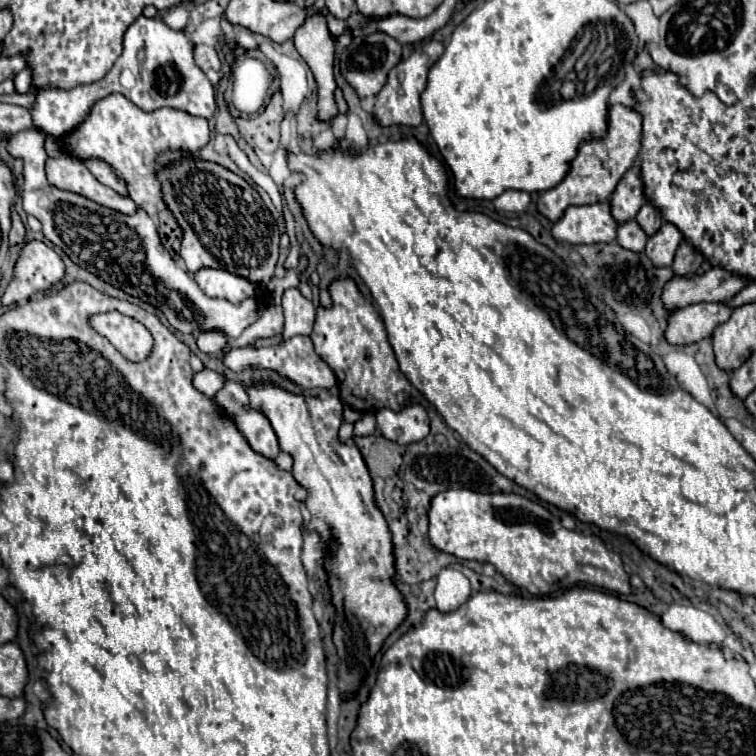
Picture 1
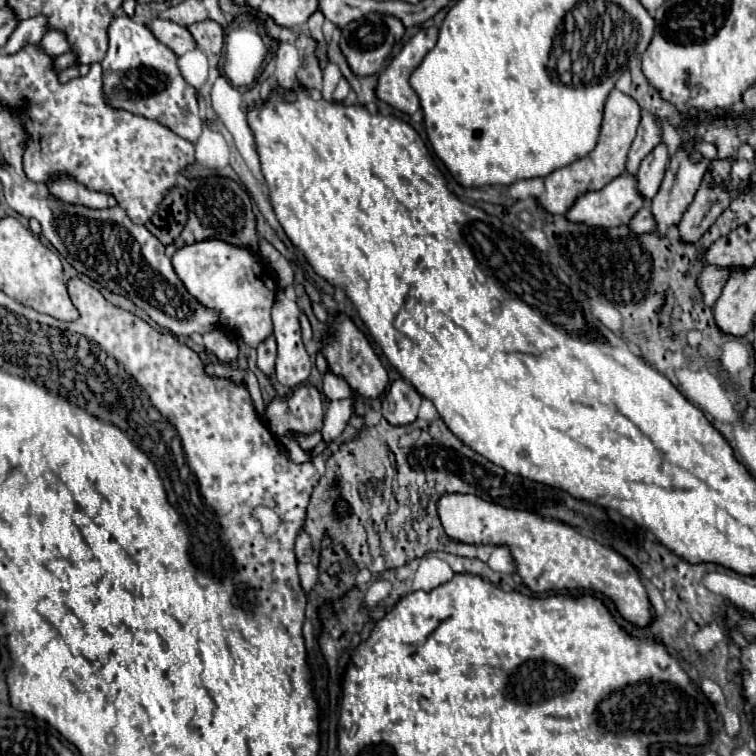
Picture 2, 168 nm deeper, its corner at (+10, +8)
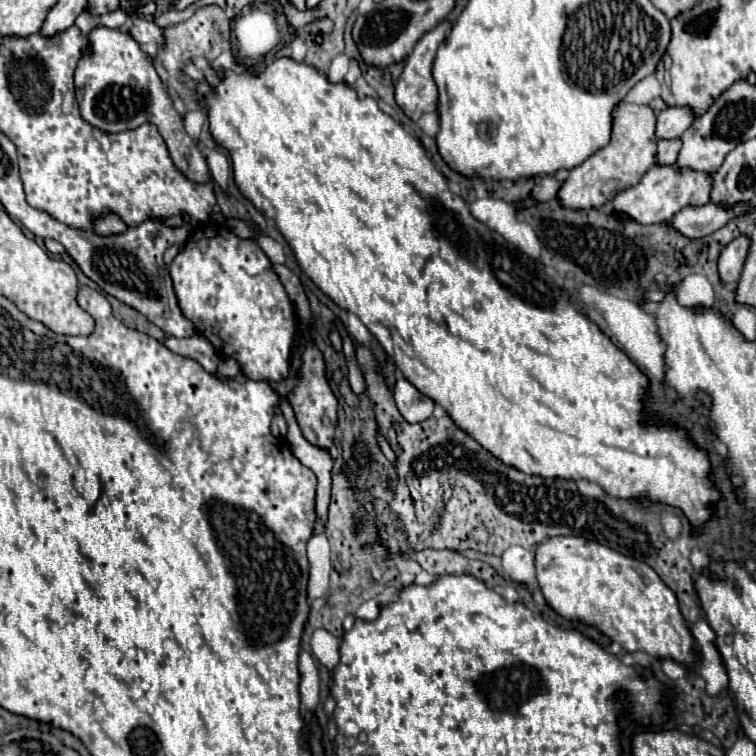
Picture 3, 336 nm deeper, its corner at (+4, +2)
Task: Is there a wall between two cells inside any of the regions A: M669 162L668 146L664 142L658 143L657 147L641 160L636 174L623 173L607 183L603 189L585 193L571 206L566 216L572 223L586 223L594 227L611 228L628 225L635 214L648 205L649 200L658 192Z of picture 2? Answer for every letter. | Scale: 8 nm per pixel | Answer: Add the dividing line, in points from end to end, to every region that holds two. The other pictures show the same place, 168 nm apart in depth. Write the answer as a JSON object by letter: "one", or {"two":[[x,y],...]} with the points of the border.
{"A":{"two":[[636,174],[637,187],[647,202]]}}

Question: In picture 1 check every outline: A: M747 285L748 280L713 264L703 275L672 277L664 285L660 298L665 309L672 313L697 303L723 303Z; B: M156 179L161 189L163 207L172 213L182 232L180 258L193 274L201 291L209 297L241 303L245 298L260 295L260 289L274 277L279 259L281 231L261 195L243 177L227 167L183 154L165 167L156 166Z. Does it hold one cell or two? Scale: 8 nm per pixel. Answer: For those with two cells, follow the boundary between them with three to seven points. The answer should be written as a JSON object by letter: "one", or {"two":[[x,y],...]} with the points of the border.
{"A":"one","B":{"two":[[193,274],[199,268],[204,267],[224,269],[244,277],[259,289]]}}

